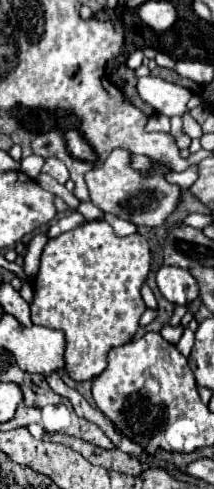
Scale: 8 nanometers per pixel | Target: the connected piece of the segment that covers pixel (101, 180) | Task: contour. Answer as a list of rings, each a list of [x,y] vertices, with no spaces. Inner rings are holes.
[[[115,149],[99,169],[91,169],[85,173],[85,183],[89,187],[91,203],[97,205],[105,213],[113,213],[119,219],[131,221],[133,225],[145,225],[145,227],[161,227],[169,215],[175,211],[175,207],[181,201],[181,187],[171,185],[165,179],[165,173],[155,173],[159,167],[171,169],[167,163],[153,161],[153,165],[145,171],[133,169],[131,167],[131,157],[133,153],[129,149]]]

